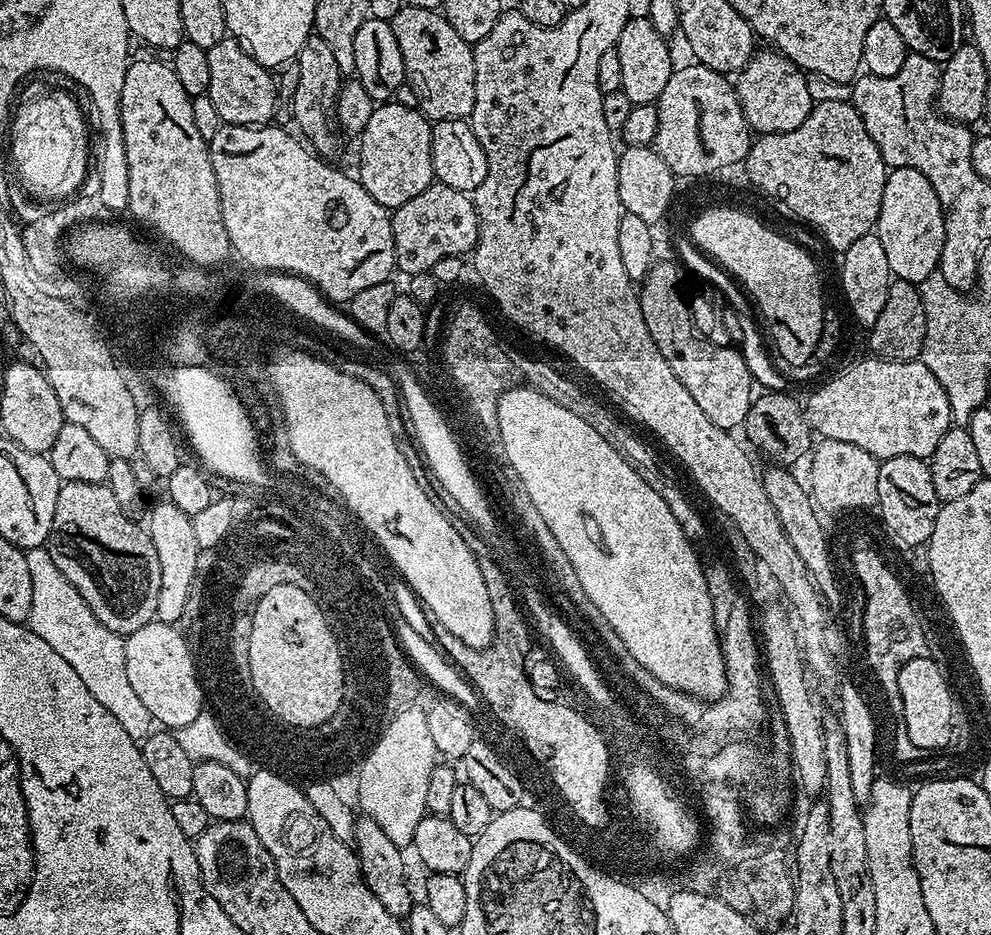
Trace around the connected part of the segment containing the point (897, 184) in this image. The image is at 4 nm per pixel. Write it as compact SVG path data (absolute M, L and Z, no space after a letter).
M909 168L889 171L874 234L882 242L882 251L895 279L919 286L926 278L937 275L946 226L938 194L934 194L934 186L930 186L926 174L918 174L918 170Z

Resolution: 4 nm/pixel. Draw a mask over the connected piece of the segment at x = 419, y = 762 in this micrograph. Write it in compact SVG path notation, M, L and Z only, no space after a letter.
M415 706L404 712L404 716L395 716L395 723L372 752L363 773L359 811L376 822L390 842L401 846L410 844L414 830L418 830L418 822L422 822L428 812L426 790L437 767L436 744L430 735L423 707Z

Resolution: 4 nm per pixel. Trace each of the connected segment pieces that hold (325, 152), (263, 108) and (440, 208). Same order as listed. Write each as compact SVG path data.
M315 34L309 38L306 46L302 46L302 50L296 55L296 61L298 62L298 90L294 90L290 111L296 119L297 126L300 127L299 135L307 141L312 151L321 158L332 158L340 148L341 136L337 125L330 119L342 87L338 61L335 60L330 46L326 46L326 42L322 42L322 38Z
M226 38L208 49L210 58L210 86L206 95L214 102L214 110L218 110L221 121L225 124L241 124L247 128L264 126L278 109L276 99L276 83L271 71L263 68L238 42Z
M433 182L391 213L396 267L405 277L431 272L442 258L467 257L478 242L480 219L469 193Z

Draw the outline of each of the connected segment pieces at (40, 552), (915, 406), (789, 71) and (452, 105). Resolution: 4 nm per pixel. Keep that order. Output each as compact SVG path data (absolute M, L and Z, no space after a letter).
M47 547L29 548L25 551L24 557L26 567L30 569L30 583L34 590L26 626L31 632L38 634L38 638L42 638L42 642L48 643L78 673L78 678L82 678L86 690L90 690L90 694L94 694L94 698L98 698L98 702L102 702L102 706L106 706L106 710L110 710L110 714L114 714L114 718L122 725L122 730L126 730L126 734L130 734L130 738L143 742L146 737L152 735L154 721L150 710L146 710L146 705L138 699L138 694L130 687L126 674L125 637L102 626L102 622L98 622L98 618L94 618L94 610L90 610L90 606L86 606L86 598L82 598L82 594L78 594L78 590L74 590L74 586L70 586L70 581L63 576L62 570L58 570L58 565L55 564L54 558L50 558Z
M867 358L828 380L803 405L804 416L817 437L846 442L877 460L913 456L928 460L942 434L953 427L948 392L930 374L923 359Z
M775 50L757 51L748 64L740 69L735 81L736 96L740 99L742 114L753 133L789 132L798 130L810 114L813 100L807 89L807 75L794 62Z
M405 3L394 14L390 22L394 30L394 38L398 38L398 46L402 49L404 63L404 79L417 95L417 108L428 117L429 121L468 120L474 110L474 54L473 45L465 42L455 32L454 26L446 22L443 11L422 6L410 6Z

